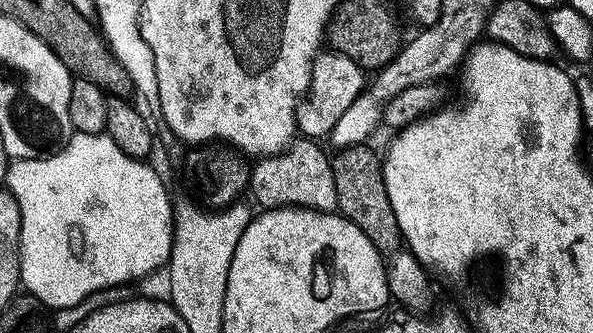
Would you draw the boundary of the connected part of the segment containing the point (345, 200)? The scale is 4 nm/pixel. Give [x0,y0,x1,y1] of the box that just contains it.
[331,143,403,255]

